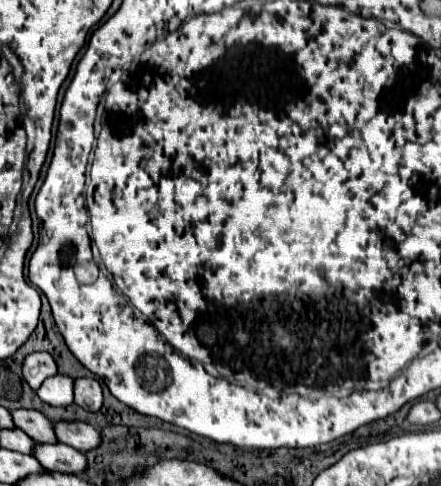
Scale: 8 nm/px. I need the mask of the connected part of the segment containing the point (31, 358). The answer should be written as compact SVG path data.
M37 351L37 353L29 353L23 361L23 377L29 383L31 389L39 389L41 383L57 373L57 365L53 361L53 357L45 351Z

